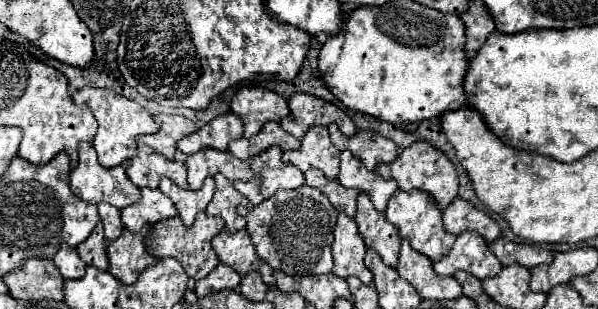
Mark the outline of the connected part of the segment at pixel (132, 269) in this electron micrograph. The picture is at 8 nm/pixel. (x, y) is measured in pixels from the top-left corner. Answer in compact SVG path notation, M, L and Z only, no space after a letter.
M151 225L143 227L139 233L131 233L123 229L121 237L107 243L109 255L109 273L115 275L119 281L131 285L139 277L139 271L145 271L155 261L155 255L147 251L147 235L151 233Z

